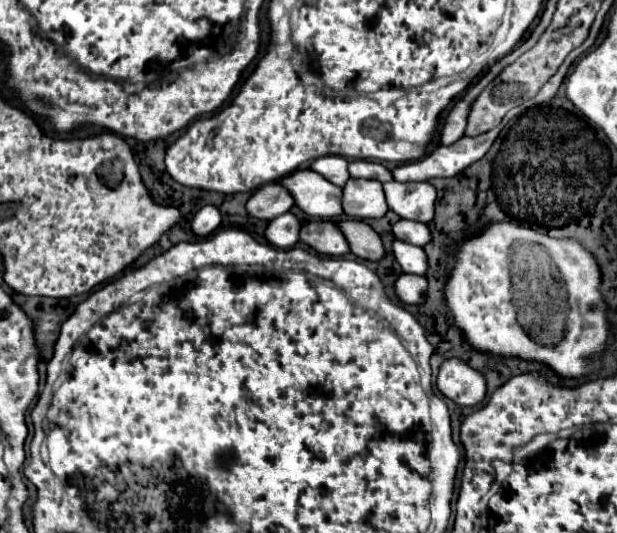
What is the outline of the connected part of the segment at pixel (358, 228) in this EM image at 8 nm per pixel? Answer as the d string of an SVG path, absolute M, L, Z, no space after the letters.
M347 219L347 221L341 221L339 227L341 227L343 235L347 235L351 253L355 253L357 257L367 259L367 261L379 261L385 257L385 247L383 247L381 237L367 223Z

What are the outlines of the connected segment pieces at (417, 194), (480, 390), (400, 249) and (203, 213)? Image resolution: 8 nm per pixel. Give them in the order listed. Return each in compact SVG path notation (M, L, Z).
M383 183L389 209L403 219L429 223L435 217L435 187L431 183Z
M451 357L441 363L437 387L447 399L453 399L461 407L473 407L481 403L487 393L487 381L483 373L459 357Z
M395 241L393 253L395 253L395 259L405 273L415 273L415 275L427 273L427 253L423 251L423 247Z
M207 205L207 207L199 209L199 213L193 217L191 227L193 227L193 233L197 233L201 237L207 237L219 227L219 223L221 223L219 209L215 205Z

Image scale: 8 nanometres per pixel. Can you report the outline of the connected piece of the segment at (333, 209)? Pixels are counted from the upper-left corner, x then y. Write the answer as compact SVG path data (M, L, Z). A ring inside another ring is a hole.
M299 169L281 181L301 211L313 217L333 219L343 215L343 189L331 185L323 175L313 169Z

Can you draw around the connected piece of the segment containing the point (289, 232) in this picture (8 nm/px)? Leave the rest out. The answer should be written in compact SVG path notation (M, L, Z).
M283 213L269 223L265 237L279 249L291 249L299 241L299 229L299 219L293 213Z

